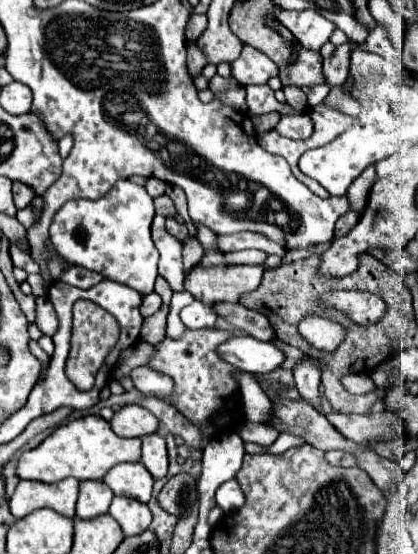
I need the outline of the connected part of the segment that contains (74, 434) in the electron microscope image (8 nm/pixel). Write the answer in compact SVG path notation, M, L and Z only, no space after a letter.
M83 416L59 426L51 436L47 436L37 448L23 452L17 462L17 476L21 480L57 482L61 478L73 476L77 480L101 480L107 470L121 462L135 462L141 458L139 438L117 436L109 422L101 416Z

